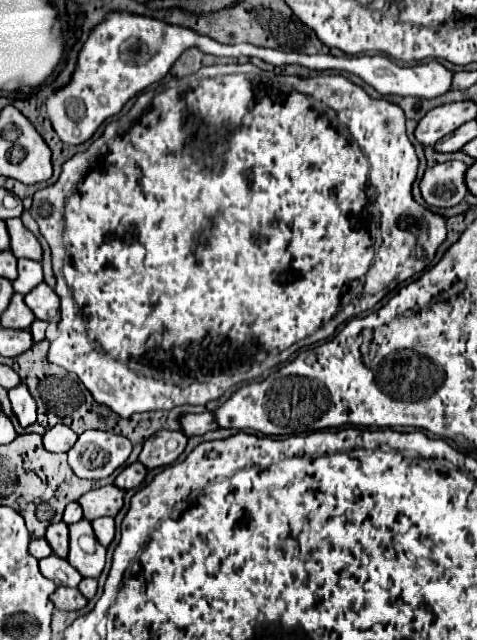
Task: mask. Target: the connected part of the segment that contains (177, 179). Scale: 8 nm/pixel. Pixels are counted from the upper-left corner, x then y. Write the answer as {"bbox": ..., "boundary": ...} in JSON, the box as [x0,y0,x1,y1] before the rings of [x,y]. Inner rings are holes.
{"bbox":[29,64,447,418],"boundary":[[[221,64],[205,66],[183,80],[169,82],[163,88],[145,90],[143,94],[139,94],[127,114],[123,114],[119,120],[113,120],[105,128],[103,138],[95,140],[89,150],[75,154],[63,164],[63,172],[53,186],[47,186],[33,196],[33,206],[29,212],[39,226],[45,226],[41,234],[51,246],[53,272],[57,278],[55,292],[61,298],[61,322],[57,324],[59,336],[51,342],[49,362],[77,374],[85,388],[93,394],[93,398],[111,408],[121,418],[129,418],[137,410],[173,410],[181,404],[203,406],[211,400],[221,398],[229,388],[259,378],[263,372],[293,356],[301,346],[309,346],[329,338],[335,328],[347,318],[371,310],[383,298],[373,296],[379,290],[397,288],[401,282],[431,266],[437,248],[447,236],[447,226],[439,214],[431,214],[427,208],[419,206],[413,200],[411,184],[415,182],[417,166],[419,160],[415,156],[413,144],[405,134],[403,110],[383,98],[369,98],[363,88],[343,76],[321,74],[303,80],[297,76],[277,76],[273,72],[263,72],[253,64]],[[235,116],[247,116],[247,128],[213,128],[215,124],[219,126],[225,120],[233,120]],[[383,214],[387,214],[387,244],[383,244]],[[369,268],[377,268],[377,274],[371,280],[367,280]],[[355,282],[359,284],[359,290],[351,290]],[[195,348],[201,348],[209,356],[143,356],[175,354],[175,350],[193,352]],[[97,358],[113,358],[113,362],[97,362]]]}

